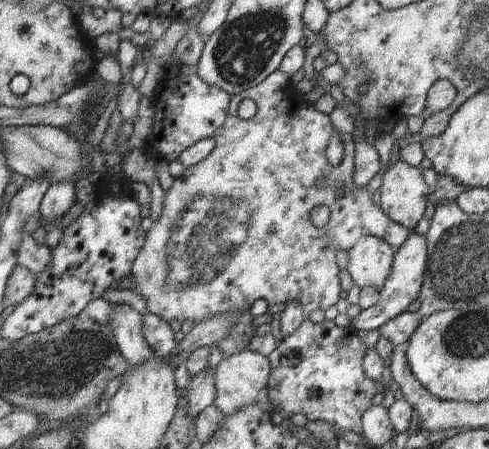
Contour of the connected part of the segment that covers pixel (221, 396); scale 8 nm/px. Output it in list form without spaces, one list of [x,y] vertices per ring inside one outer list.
[[[249,347],[233,355],[223,356],[215,369],[215,401],[214,406],[225,415],[233,415],[239,409],[255,403],[267,390],[270,363],[267,356],[250,350]]]

